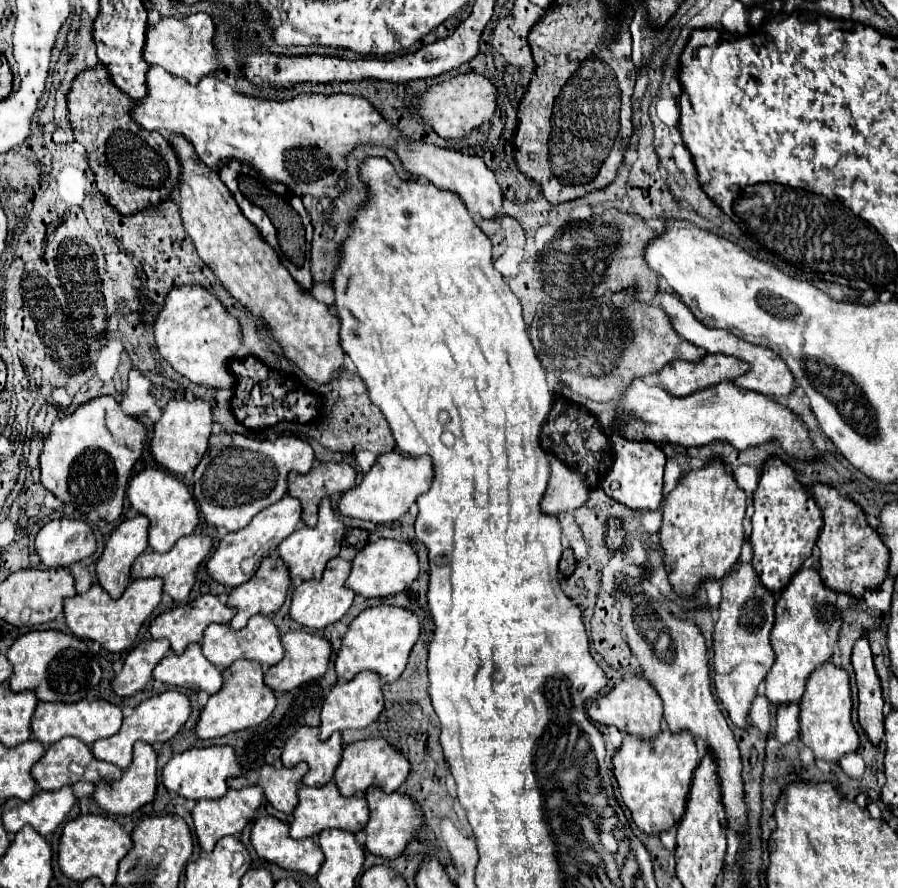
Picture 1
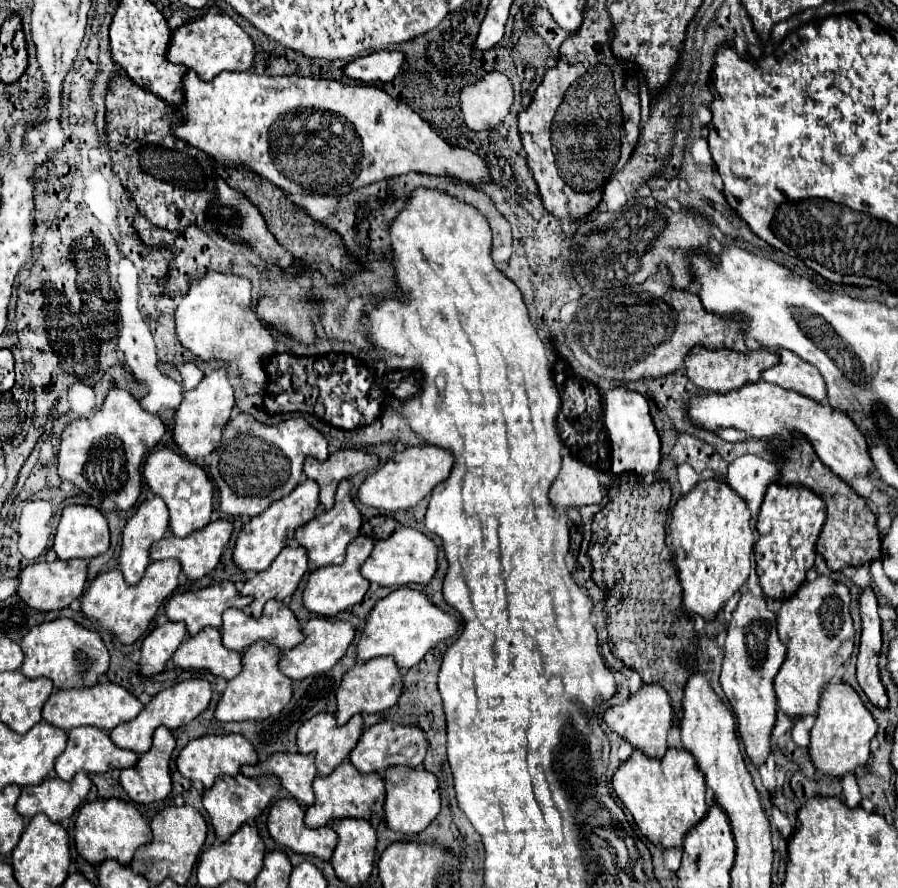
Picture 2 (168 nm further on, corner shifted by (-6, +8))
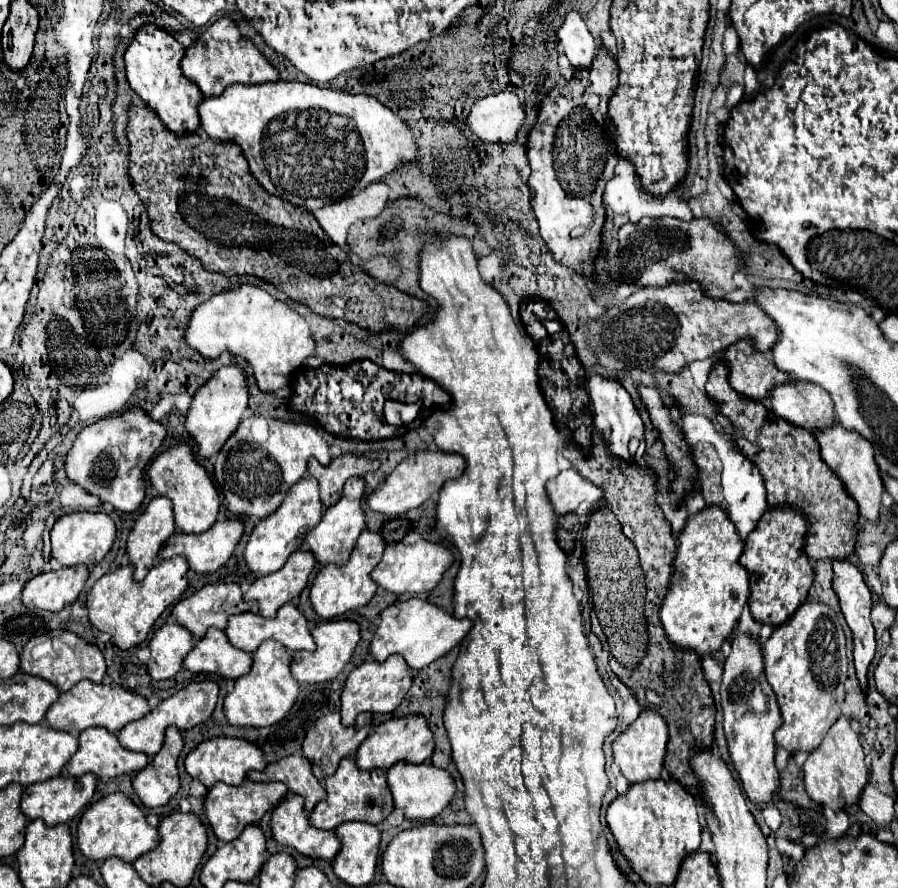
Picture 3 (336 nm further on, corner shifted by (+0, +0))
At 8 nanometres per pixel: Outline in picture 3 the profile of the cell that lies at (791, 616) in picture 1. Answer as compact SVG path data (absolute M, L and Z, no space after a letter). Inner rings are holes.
M805 602L799 610L779 628L773 630L771 640L763 644L763 662L765 662L765 676L771 684L779 708L783 724L775 732L777 746L785 748L791 756L797 752L813 752L825 738L827 730L835 720L841 716L841 706L845 702L845 680L847 680L847 654L845 654L845 634L837 620L837 614L827 604L813 604Z

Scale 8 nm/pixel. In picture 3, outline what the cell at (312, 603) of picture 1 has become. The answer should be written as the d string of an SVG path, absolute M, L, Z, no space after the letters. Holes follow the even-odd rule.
M365 528L357 540L355 550L351 552L349 560L343 566L327 564L315 576L315 582L311 586L311 596L309 596L313 610L323 618L337 618L349 610L365 606L377 590L377 584L371 578L371 570L381 562L385 546L387 546L387 542L383 540L383 536L379 532L371 532Z

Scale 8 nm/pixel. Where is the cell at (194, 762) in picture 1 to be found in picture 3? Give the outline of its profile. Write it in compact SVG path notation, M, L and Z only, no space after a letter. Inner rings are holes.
M211 738L193 748L185 758L185 770L191 774L191 778L199 778L207 788L211 788L217 782L237 786L247 780L247 772L265 770L265 766L267 762L263 750L247 742L245 738Z

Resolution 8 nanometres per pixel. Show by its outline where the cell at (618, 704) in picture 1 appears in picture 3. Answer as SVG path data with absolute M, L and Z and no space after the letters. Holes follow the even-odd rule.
M643 710L639 714L639 718L623 734L617 736L617 740L613 742L613 758L615 758L615 764L619 766L621 774L629 780L629 784L661 778L667 738L669 738L669 734L667 734L665 720L653 710Z

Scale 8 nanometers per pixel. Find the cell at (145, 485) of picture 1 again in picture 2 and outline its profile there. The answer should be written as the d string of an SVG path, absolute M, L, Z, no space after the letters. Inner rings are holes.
M155 450L147 456L143 478L155 496L161 496L169 508L169 530L177 538L185 538L209 524L213 512L213 484L205 470L173 450Z

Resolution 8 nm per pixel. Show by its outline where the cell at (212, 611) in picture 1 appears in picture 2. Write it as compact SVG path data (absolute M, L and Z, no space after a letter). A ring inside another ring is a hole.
M217 582L197 592L173 594L165 602L165 614L171 622L185 622L187 634L195 636L203 628L221 628L221 614L227 608L245 610L251 604L247 596L239 596L233 582Z

